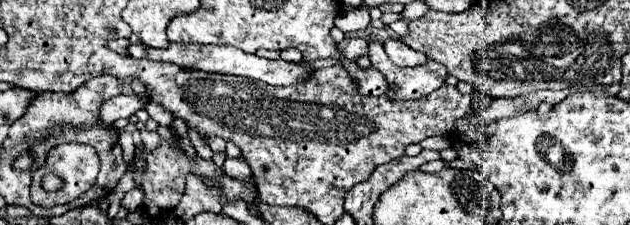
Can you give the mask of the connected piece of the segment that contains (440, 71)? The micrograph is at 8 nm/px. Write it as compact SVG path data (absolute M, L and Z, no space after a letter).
M380 41L370 43L370 61L372 61L372 67L378 69L386 77L388 83L396 85L396 91L392 91L396 99L426 97L434 89L442 87L444 79L448 77L446 67L434 63L432 59L428 59L428 63L420 67L400 67L398 69L394 63L390 63Z

